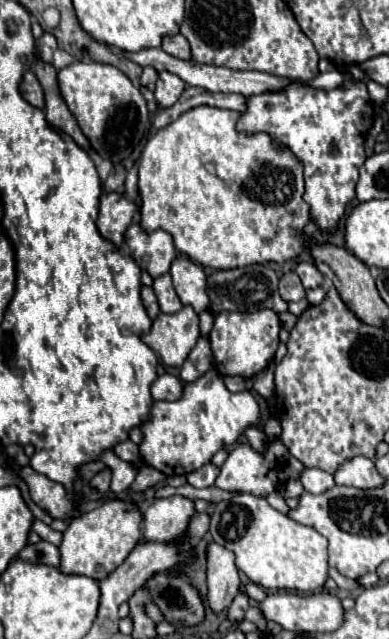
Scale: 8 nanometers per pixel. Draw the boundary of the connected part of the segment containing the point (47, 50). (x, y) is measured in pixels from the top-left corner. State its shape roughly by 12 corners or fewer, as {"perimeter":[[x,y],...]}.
{"perimeter":[[51,33],[37,39],[37,57],[53,61],[57,41]]}

